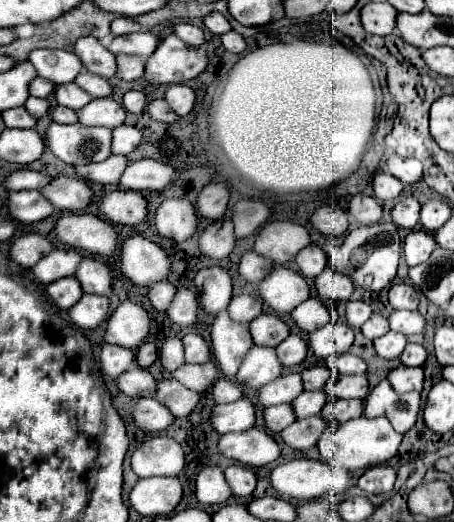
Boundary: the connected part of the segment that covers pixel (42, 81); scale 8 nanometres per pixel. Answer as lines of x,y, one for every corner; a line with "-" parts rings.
34,78
30,84
30,94
36,98
48,98
54,92
54,84
46,78

